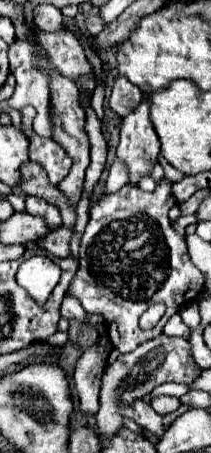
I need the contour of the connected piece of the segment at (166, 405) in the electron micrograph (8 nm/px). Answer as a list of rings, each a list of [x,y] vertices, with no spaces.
[[[156,396],[156,398],[152,398],[152,402],[150,402],[150,406],[158,412],[158,414],[168,414],[168,412],[176,412],[180,406],[182,406],[182,402],[178,400],[178,398],[174,398],[174,396]]]

